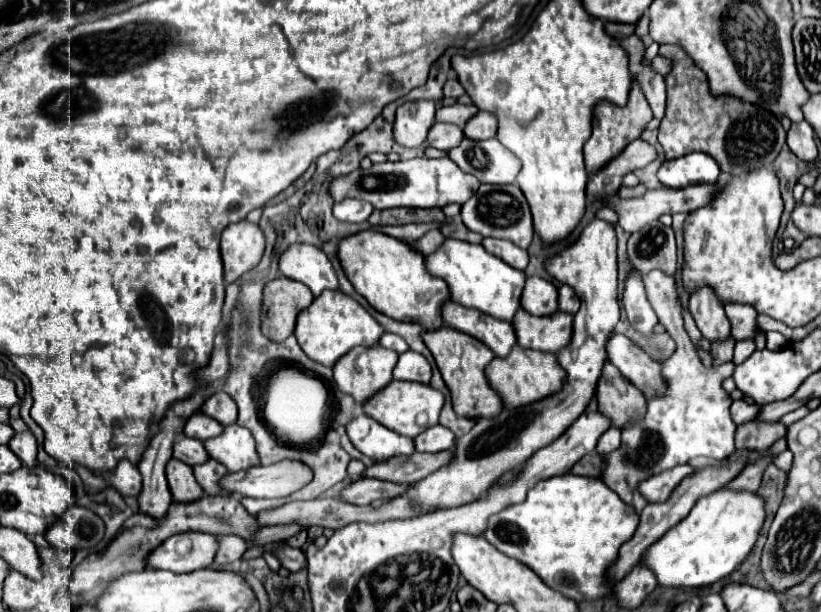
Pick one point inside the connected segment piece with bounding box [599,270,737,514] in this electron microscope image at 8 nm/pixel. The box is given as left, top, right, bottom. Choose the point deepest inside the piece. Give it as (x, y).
(691, 419)

